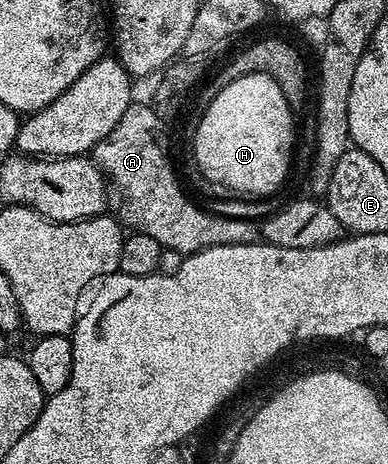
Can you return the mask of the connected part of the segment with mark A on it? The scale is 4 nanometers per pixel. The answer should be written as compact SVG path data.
M129 105L123 120L119 120L112 132L91 151L91 157L101 173L114 187L117 185L125 197L124 221L129 221L136 233L155 236L162 247L174 249L184 256L212 246L258 241L259 226L256 221L228 218L225 214L208 214L185 195L160 140L153 138L161 124L163 126L162 119L152 105L137 105Z

